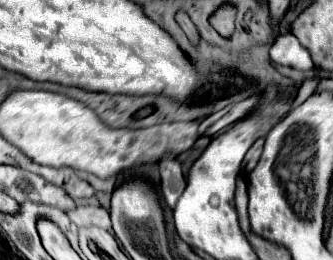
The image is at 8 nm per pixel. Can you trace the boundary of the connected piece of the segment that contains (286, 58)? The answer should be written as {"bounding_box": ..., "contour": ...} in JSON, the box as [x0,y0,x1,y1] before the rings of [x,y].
{"bounding_box":[271,33,315,71],"contour":[[[291,33],[277,37],[277,41],[271,45],[271,57],[277,65],[289,65],[299,71],[309,71],[315,67],[311,53]]]}

